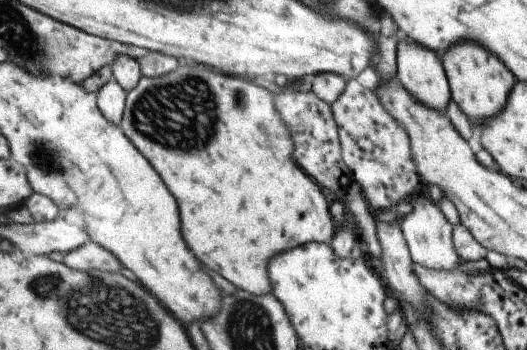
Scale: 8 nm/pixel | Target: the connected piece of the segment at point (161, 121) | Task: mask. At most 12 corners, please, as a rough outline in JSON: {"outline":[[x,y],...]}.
{"outline":[[197,63],[126,92],[121,132],[201,264],[267,262],[335,221],[276,94]]}

